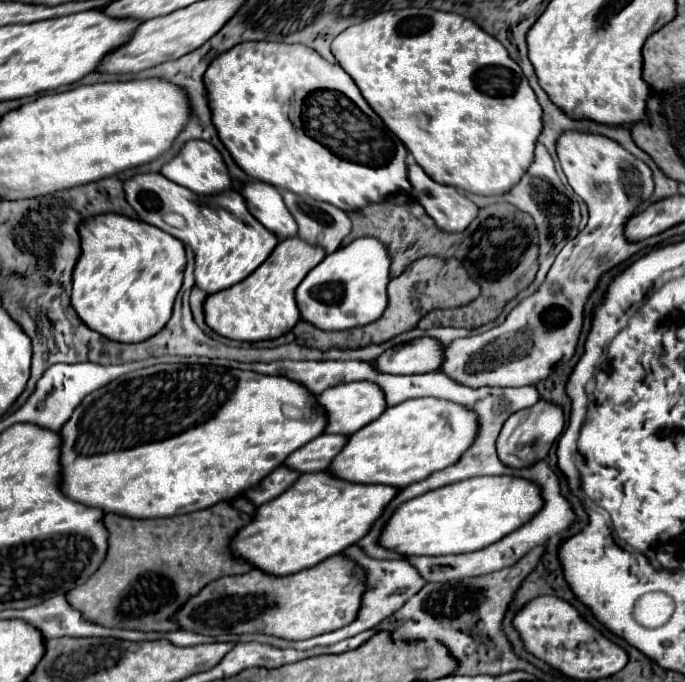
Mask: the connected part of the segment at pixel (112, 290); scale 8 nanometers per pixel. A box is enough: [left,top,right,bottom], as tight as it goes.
[71,214,187,342]

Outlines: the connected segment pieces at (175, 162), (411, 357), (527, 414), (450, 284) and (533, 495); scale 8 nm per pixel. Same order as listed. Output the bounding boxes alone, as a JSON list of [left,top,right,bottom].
[[159,140,231,196],[373,338,443,374],[497,400,565,468],[293,256,481,350],[379,476,541,556]]

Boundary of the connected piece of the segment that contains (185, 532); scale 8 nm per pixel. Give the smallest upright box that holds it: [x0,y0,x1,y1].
[65,502,251,632]

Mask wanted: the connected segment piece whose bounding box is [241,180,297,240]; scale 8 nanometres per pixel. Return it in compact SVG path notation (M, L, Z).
M247 182L243 184L241 196L253 216L279 240L297 236L297 222L285 208L281 194L275 186L269 186L265 182Z

